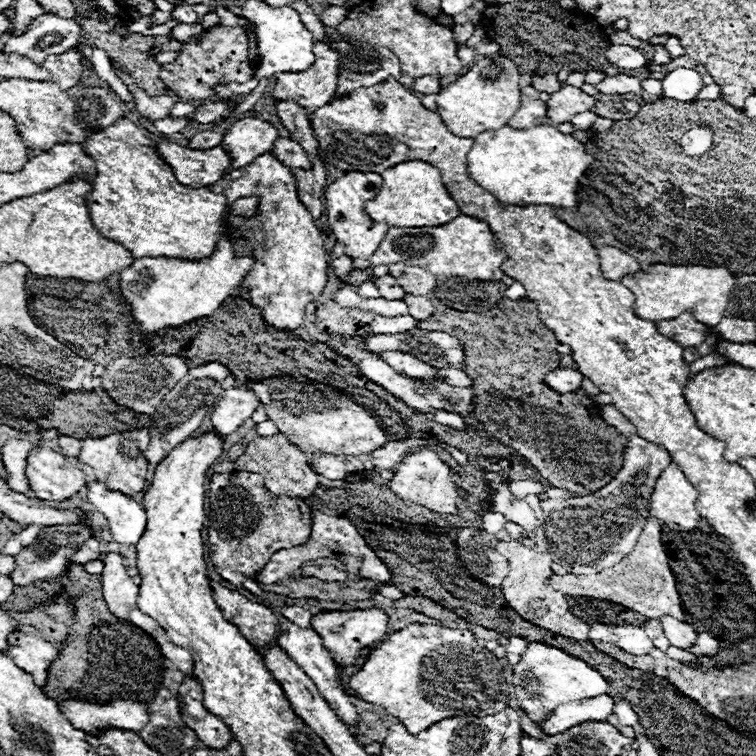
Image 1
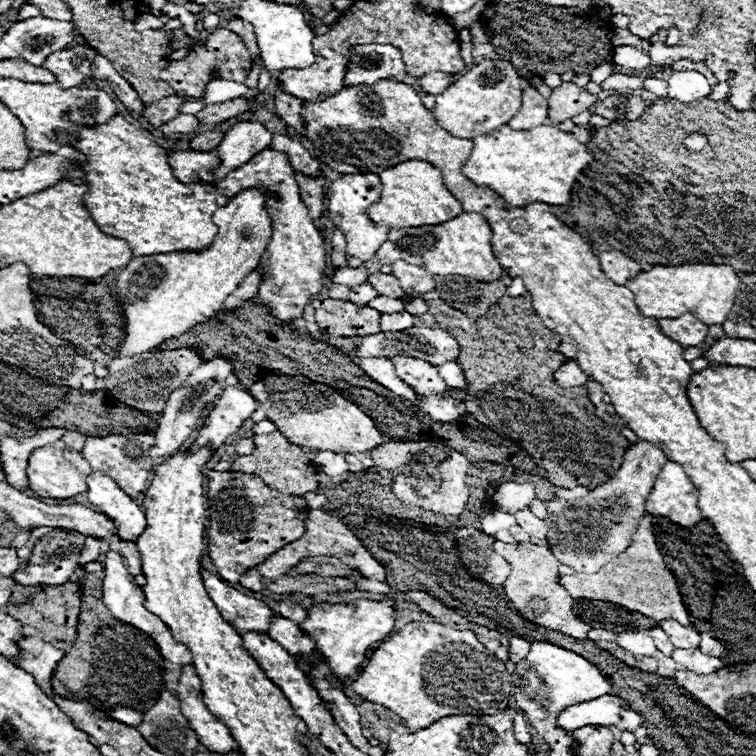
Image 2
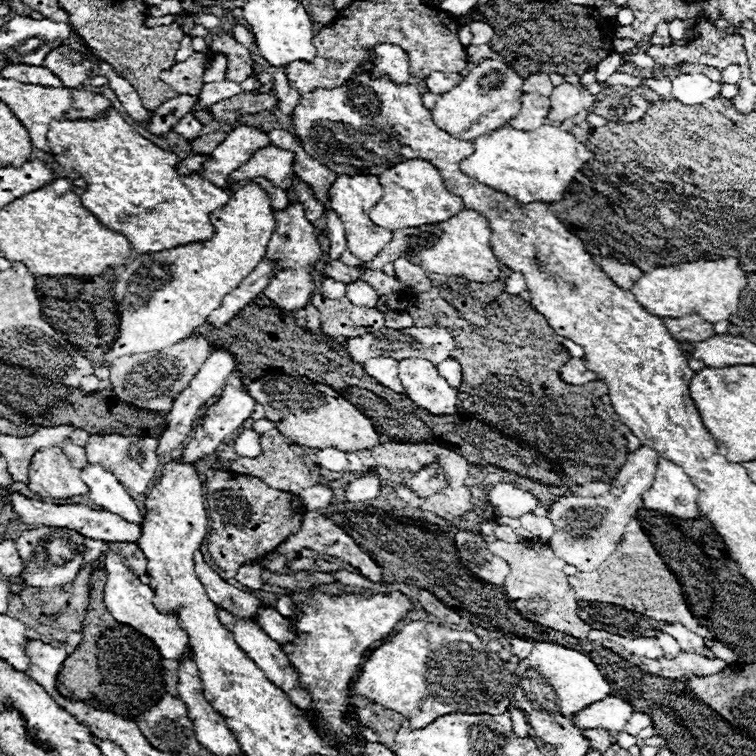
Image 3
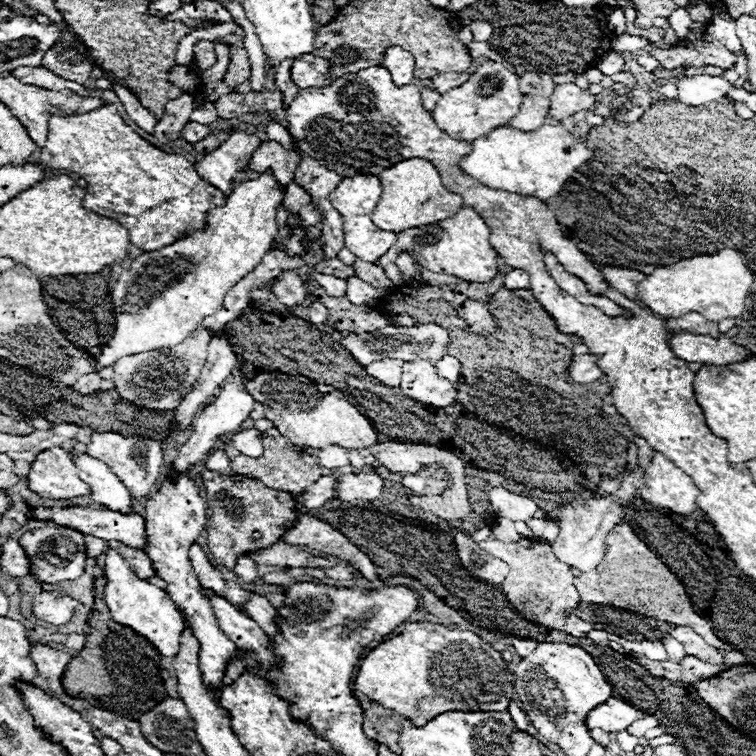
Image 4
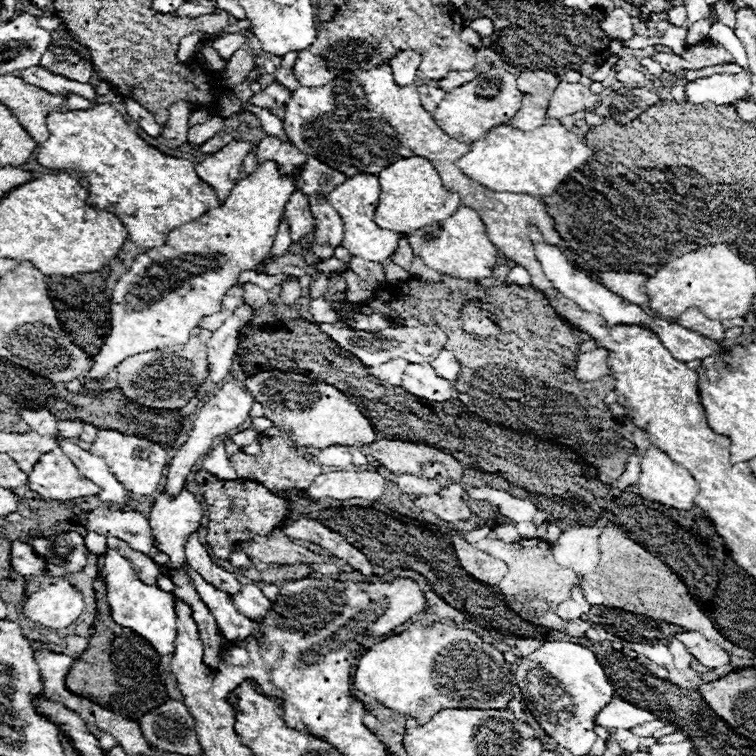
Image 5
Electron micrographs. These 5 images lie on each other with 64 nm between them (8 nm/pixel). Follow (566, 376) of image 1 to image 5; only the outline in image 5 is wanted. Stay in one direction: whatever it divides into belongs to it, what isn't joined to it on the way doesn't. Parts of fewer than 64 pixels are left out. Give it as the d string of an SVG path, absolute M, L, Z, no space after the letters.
M596 348L592 352L580 354L576 368L574 368L574 374L582 382L592 382L592 380L598 380L598 378L610 374L610 370L606 368L606 350Z

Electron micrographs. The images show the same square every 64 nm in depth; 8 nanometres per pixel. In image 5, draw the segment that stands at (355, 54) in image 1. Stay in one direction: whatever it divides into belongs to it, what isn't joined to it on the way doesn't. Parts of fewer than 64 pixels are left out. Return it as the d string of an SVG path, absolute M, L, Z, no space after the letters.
M402 50L396 52L390 60L388 66L392 68L392 76L398 86L410 86L416 80L416 70L420 64L420 56L414 50Z

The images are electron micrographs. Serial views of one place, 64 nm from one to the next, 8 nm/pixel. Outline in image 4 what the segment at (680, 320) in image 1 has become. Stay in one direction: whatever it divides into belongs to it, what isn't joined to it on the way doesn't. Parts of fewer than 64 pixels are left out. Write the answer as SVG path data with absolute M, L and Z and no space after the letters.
M688 312L686 316L680 318L668 318L666 320L666 328L672 332L684 330L690 334L704 334L704 336L720 336L718 332L718 324L706 320L704 316L700 316L698 312Z

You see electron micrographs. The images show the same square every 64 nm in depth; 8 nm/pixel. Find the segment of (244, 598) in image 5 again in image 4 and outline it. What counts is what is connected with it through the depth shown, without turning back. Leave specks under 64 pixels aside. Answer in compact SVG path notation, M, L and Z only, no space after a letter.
M248 592L250 602L246 606L246 616L250 616L252 620L256 620L256 624L268 634L274 636L278 632L278 624L276 624L276 608L262 596Z

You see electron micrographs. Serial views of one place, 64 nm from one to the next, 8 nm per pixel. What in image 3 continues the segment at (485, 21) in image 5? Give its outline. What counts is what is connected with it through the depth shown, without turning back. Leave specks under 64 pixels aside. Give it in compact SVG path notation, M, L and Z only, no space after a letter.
M472 22L470 24L470 30L472 30L472 44L488 44L490 38L492 38L492 28L484 22Z

